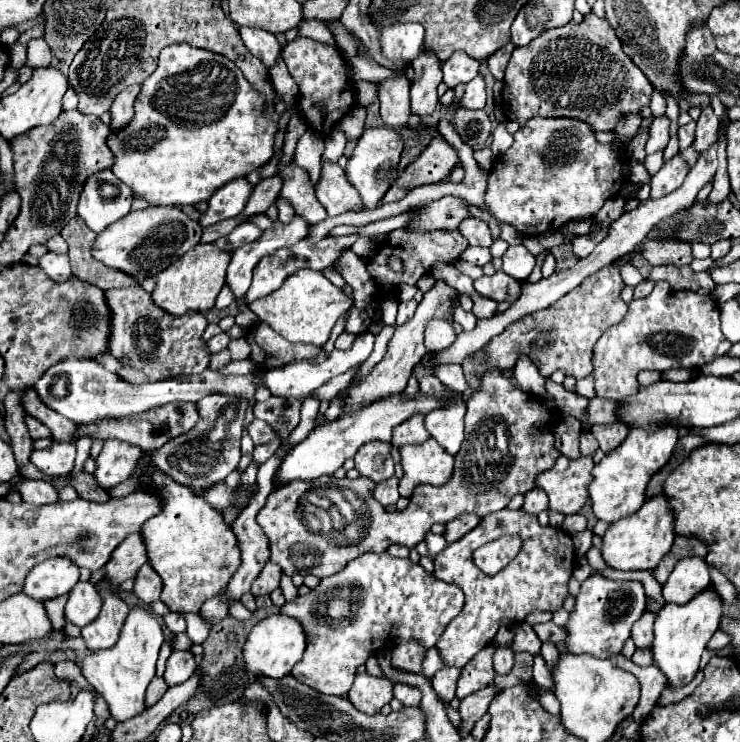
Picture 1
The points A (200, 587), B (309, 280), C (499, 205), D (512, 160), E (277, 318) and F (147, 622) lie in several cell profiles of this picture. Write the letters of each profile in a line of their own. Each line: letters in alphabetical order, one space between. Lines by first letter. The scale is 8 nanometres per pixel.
A
B E
C D
F

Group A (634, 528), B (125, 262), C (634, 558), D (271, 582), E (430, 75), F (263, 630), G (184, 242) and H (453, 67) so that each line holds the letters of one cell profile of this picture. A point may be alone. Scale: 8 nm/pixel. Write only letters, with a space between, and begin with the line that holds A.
A C
B G
D
E
F
H

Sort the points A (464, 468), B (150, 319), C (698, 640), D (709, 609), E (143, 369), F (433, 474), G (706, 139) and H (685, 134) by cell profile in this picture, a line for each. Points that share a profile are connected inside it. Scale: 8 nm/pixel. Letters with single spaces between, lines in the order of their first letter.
A
B E
C D
F
G
H

